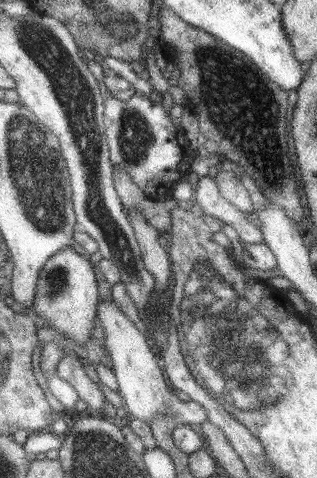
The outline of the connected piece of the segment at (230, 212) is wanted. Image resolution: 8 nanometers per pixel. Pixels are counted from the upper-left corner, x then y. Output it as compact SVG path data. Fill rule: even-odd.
M213 174L193 178L194 201L201 211L229 225L245 244L263 243L260 229L257 229L246 214L233 207L219 192Z

